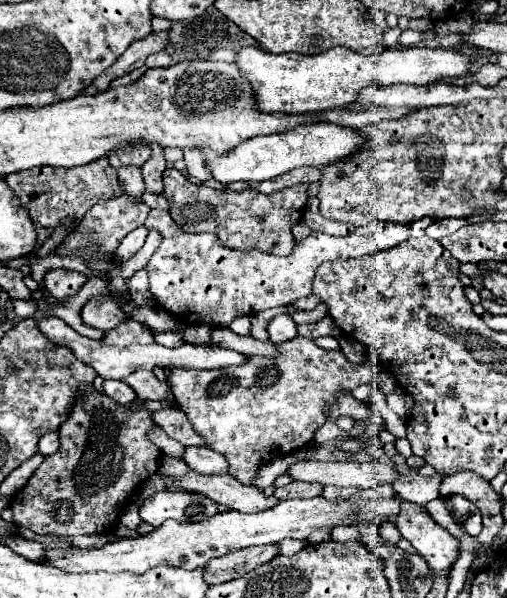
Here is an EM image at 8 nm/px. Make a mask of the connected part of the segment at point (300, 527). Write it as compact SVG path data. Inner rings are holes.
M323 496L311 498L311 500L283 500L277 506L263 510L263 512L249 512L241 514L235 510L217 514L213 518L207 518L203 522L177 522L167 520L163 526L155 528L153 532L137 538L121 538L105 544L103 548L91 548L81 550L77 546L63 546L63 548L49 548L45 550L45 562L67 570L67 572L131 572L131 574L145 574L147 570L167 564L175 568L195 570L203 568L205 562L211 558L225 556L229 552L249 548L249 546L263 546L263 544L279 544L283 538L291 540L307 540L309 534L317 528L329 528L335 526L357 526L359 522L371 522L371 524L395 524L395 518L399 516L399 502L395 498L377 498L377 500L337 500L329 502ZM271 514L271 518L267 516Z

